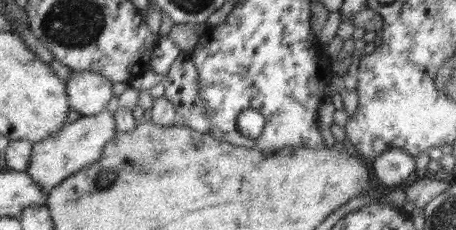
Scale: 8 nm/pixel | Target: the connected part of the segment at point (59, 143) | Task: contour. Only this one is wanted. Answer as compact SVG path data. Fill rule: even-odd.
M107 109L94 116L82 116L78 121L64 125L58 133L34 144L26 172L40 188L50 193L68 174L82 171L92 163L100 161L104 145L108 145L108 140L114 139L118 132L114 115Z

